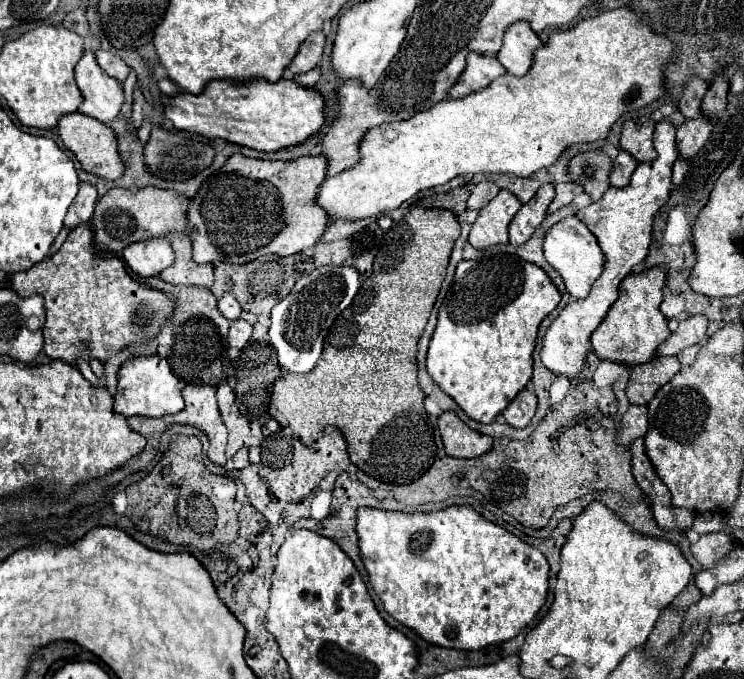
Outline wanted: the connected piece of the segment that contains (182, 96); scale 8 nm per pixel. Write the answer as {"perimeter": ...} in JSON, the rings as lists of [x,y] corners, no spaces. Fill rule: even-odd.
{"perimeter":[[[282,78],[274,84],[266,82],[266,80],[254,80],[254,82],[244,82],[244,84],[234,84],[232,80],[214,80],[208,84],[208,88],[202,94],[180,92],[178,96],[170,98],[166,104],[164,116],[178,130],[196,132],[206,138],[222,138],[222,140],[228,140],[228,142],[234,142],[240,146],[248,146],[254,150],[262,150],[262,152],[274,152],[274,150],[298,144],[298,142],[306,140],[308,136],[316,134],[324,122],[322,108],[324,108],[324,98],[312,88],[298,86],[294,80]]]}

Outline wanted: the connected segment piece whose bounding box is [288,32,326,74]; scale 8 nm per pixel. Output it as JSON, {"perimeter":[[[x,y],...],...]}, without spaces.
{"perimeter":[[[312,32],[312,34],[302,42],[302,46],[298,48],[298,52],[296,52],[294,60],[290,62],[288,70],[290,70],[292,74],[302,74],[302,72],[312,70],[312,68],[318,64],[320,56],[322,56],[322,46],[324,46],[324,42],[326,42],[326,38],[324,38],[322,32]]]}

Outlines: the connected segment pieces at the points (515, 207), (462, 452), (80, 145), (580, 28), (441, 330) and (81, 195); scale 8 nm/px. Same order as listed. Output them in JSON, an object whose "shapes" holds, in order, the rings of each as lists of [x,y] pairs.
{"shapes":[[[[500,190],[478,214],[470,230],[470,244],[474,248],[488,248],[508,242],[508,224],[520,210],[522,202],[508,190]]],[[[444,412],[438,418],[438,428],[446,454],[452,458],[478,458],[490,452],[494,444],[494,438],[468,428],[454,412]]],[[[82,112],[66,114],[58,124],[58,134],[68,150],[76,154],[82,168],[90,174],[102,176],[106,180],[118,180],[122,178],[122,172],[126,170],[126,164],[122,164],[122,156],[118,156],[118,142],[110,126],[94,120],[92,116],[86,116]]],[[[618,8],[618,10],[610,10],[604,12],[600,16],[594,18],[586,18],[580,24],[576,24],[570,30],[560,30],[560,32],[552,32],[548,42],[542,44],[536,52],[534,52],[534,60],[532,60],[532,68],[528,70],[526,76],[516,78],[512,74],[504,74],[498,80],[494,80],[488,88],[480,90],[478,94],[460,98],[460,100],[442,100],[442,104],[436,104],[434,108],[426,110],[426,112],[418,112],[414,114],[410,120],[406,122],[392,122],[392,124],[382,124],[378,128],[370,128],[370,132],[366,132],[366,136],[362,138],[360,144],[360,152],[362,152],[362,160],[358,164],[354,164],[354,168],[348,168],[346,172],[340,172],[332,178],[326,178],[316,192],[316,204],[320,208],[326,210],[326,214],[332,220],[348,220],[348,222],[356,222],[356,220],[364,220],[370,216],[378,216],[386,210],[394,210],[398,208],[402,202],[406,202],[408,198],[412,198],[416,192],[420,190],[428,190],[434,186],[442,186],[446,182],[450,182],[452,178],[460,176],[460,174],[514,174],[518,178],[526,178],[530,174],[534,174],[540,168],[546,168],[550,164],[554,164],[558,160],[558,156],[562,154],[562,150],[570,144],[578,144],[578,142],[594,142],[598,138],[606,138],[610,132],[610,126],[624,114],[630,110],[640,110],[644,106],[648,106],[650,102],[658,100],[664,94],[664,86],[662,86],[662,68],[664,64],[670,60],[670,52],[672,52],[672,42],[666,40],[660,34],[654,34],[646,22],[638,20],[638,16],[634,12],[630,12],[628,8]]],[[[490,254],[480,260],[460,260],[428,348],[432,380],[472,420],[492,422],[528,384],[538,326],[558,302],[560,292],[550,276],[520,256]]],[[[80,182],[78,186],[78,194],[64,218],[64,228],[68,232],[72,232],[78,224],[86,224],[94,212],[94,204],[98,200],[98,192],[92,184],[88,182]]]]}

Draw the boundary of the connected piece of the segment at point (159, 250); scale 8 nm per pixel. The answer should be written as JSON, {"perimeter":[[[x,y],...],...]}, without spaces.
{"perimeter":[[[142,240],[124,248],[124,262],[140,278],[158,276],[174,262],[174,250],[168,240]]]}

